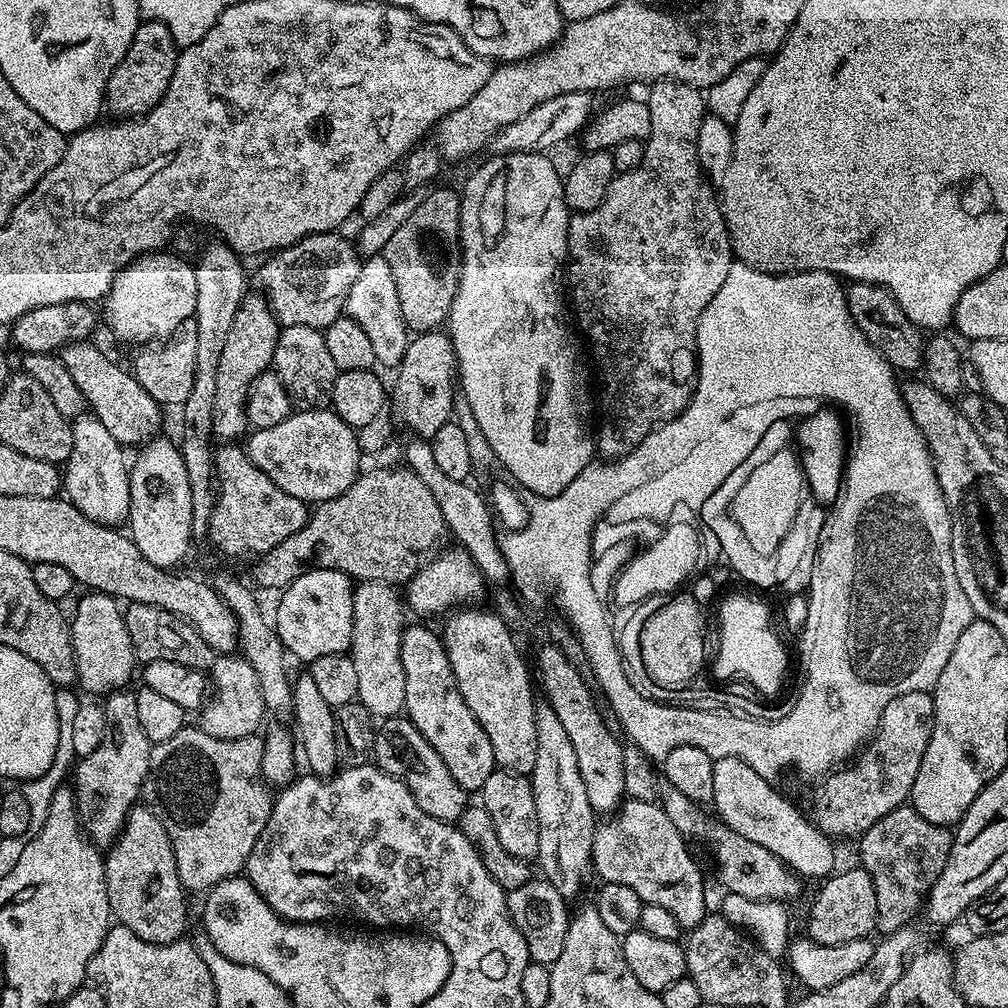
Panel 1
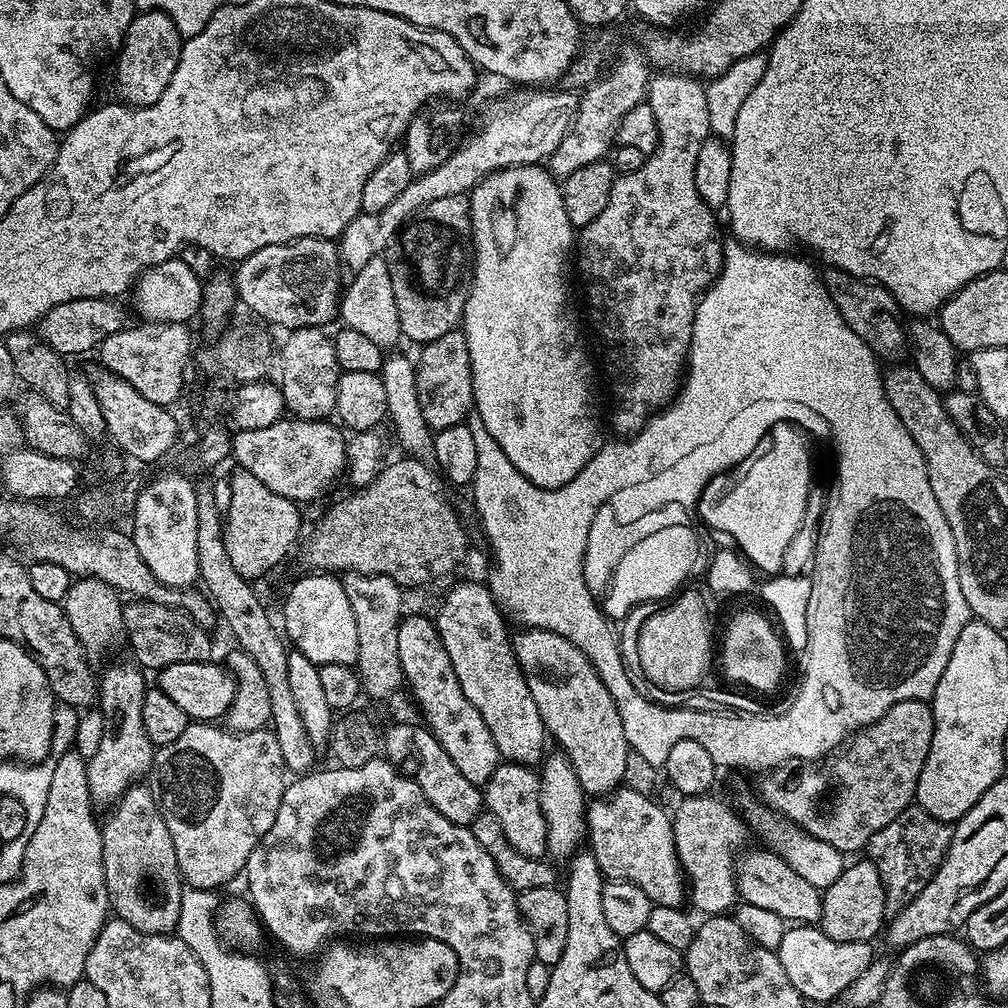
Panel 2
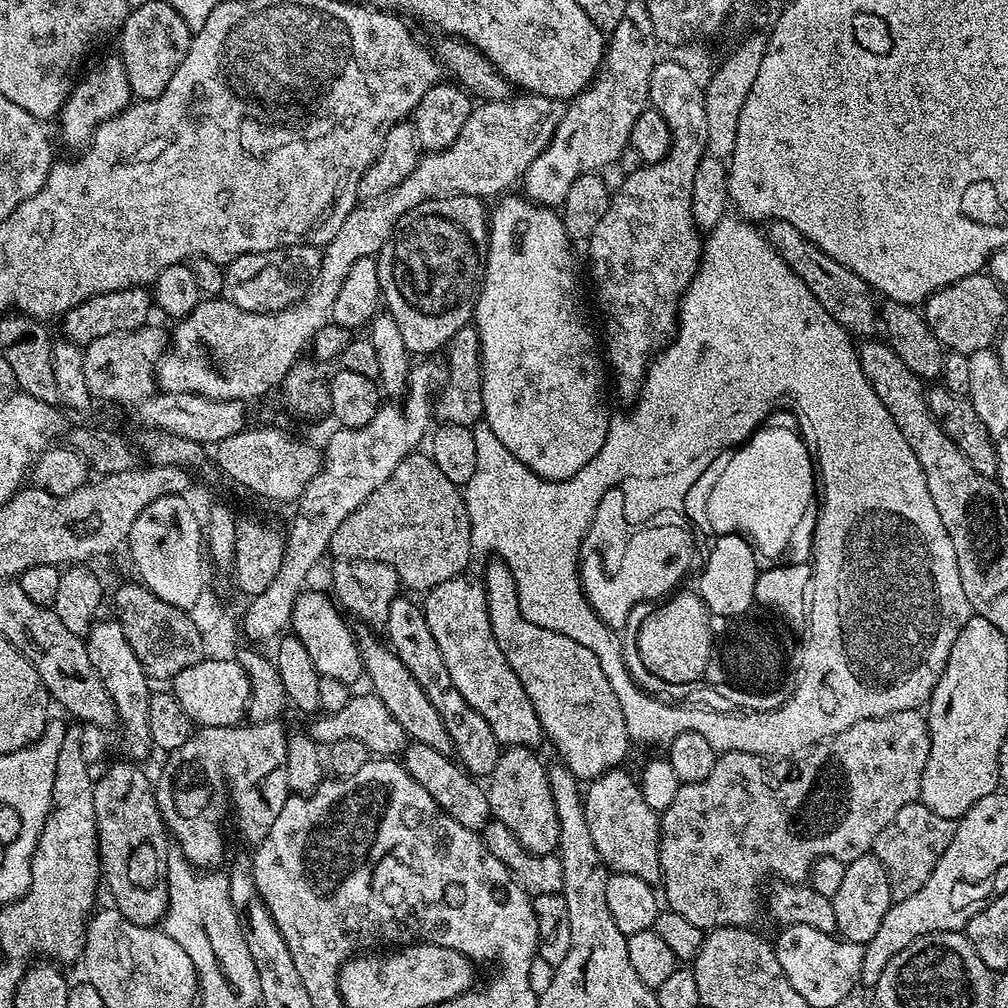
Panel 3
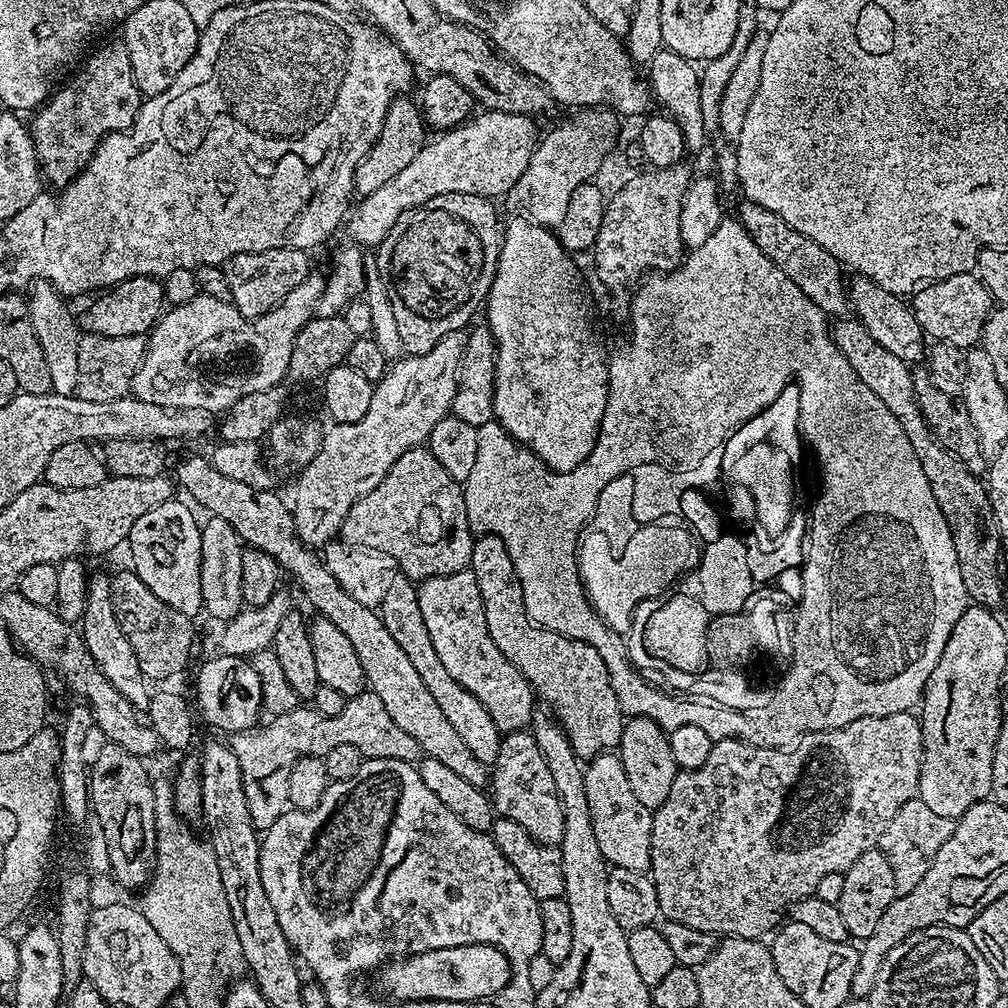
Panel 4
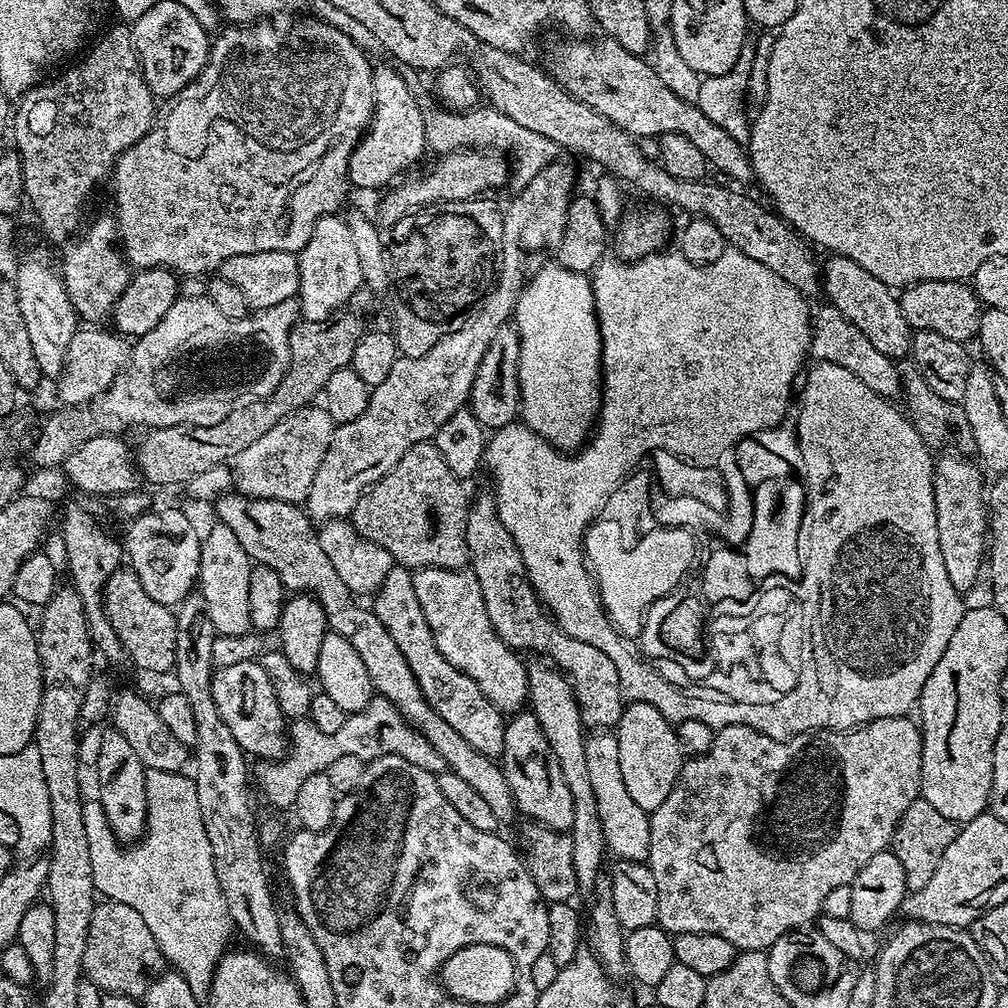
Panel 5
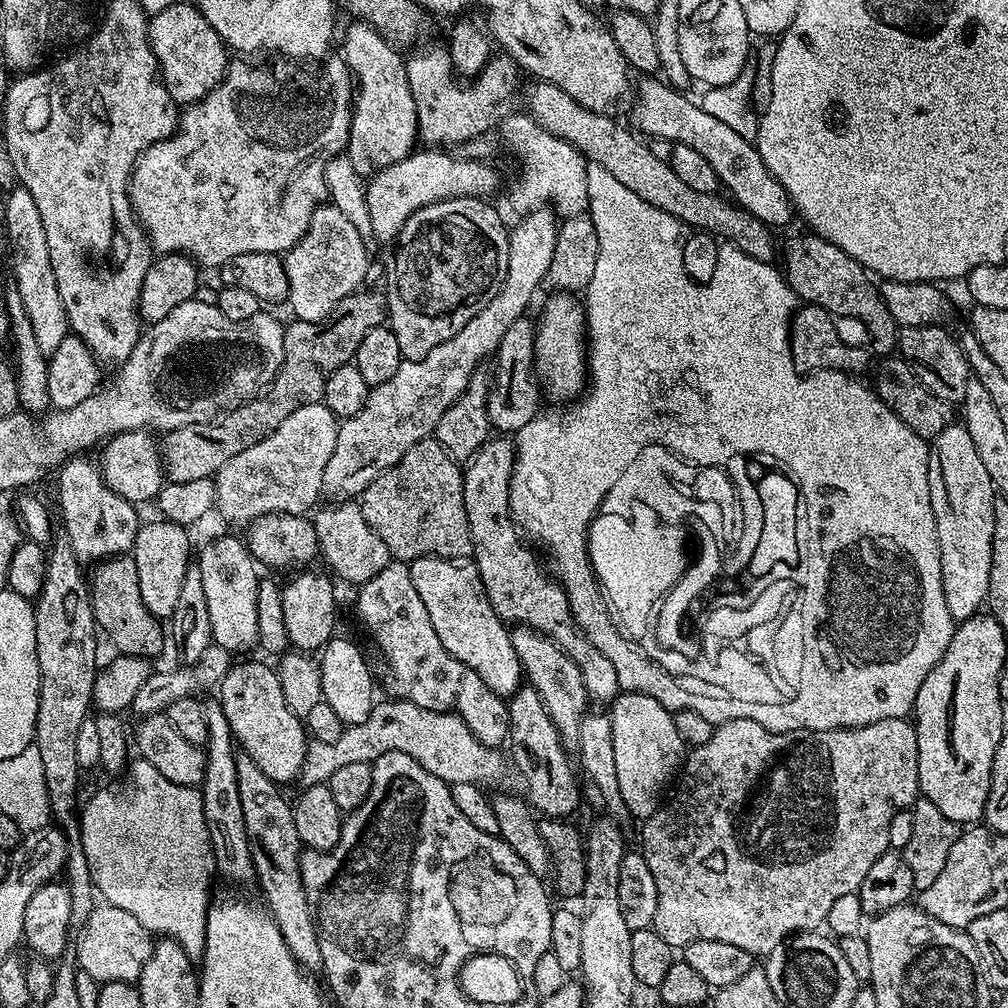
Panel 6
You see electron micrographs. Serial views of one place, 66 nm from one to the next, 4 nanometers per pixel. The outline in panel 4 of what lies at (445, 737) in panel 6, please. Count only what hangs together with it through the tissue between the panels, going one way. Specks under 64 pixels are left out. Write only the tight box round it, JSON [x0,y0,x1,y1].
[230,690,422,830]

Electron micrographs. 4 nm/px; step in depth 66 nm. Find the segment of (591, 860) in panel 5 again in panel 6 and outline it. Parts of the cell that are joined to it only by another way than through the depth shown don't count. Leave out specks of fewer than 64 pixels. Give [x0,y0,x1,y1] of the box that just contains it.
[511,626,590,750]

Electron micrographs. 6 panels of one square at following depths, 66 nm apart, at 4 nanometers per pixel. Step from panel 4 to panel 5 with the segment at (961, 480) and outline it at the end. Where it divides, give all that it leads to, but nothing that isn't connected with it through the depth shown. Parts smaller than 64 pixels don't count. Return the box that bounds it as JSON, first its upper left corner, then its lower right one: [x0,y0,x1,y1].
[811,302,902,397]

